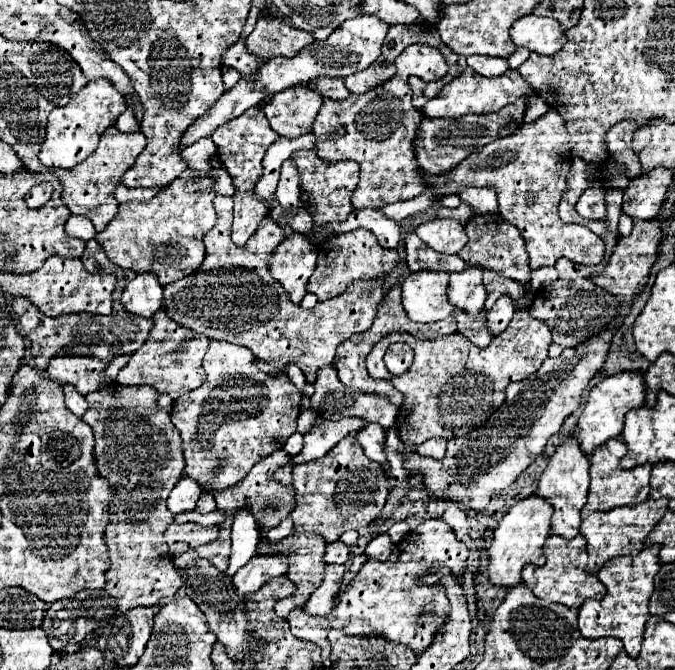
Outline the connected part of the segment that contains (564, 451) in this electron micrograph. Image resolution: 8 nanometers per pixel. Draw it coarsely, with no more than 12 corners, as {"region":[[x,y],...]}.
{"region":[[568,437],[550,457],[538,495],[554,505],[552,533],[580,533],[588,455]]}

